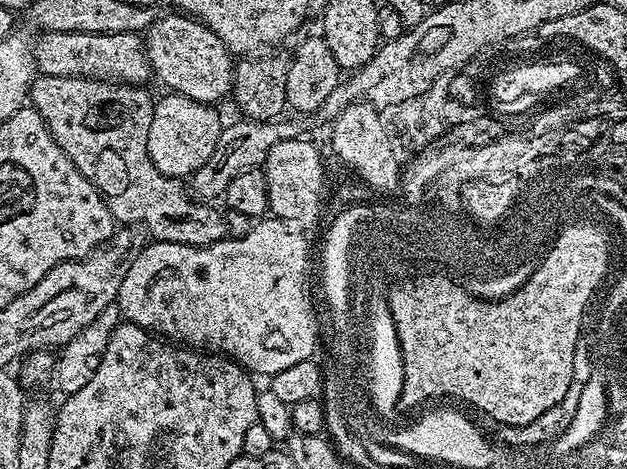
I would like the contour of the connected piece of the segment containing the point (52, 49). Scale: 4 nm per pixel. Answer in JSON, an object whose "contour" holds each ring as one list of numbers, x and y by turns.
{"contour":[[44,30,39,36,40,39,34,40,33,50,35,57,36,68,44,75,76,75,78,79,104,79,106,83,125,83,128,85,143,85,152,78,153,72,151,69,151,62,147,59,147,48,145,46,145,39,142,34,135,34,133,32,121,32,113,34,95,34,93,32,55,32]]}

